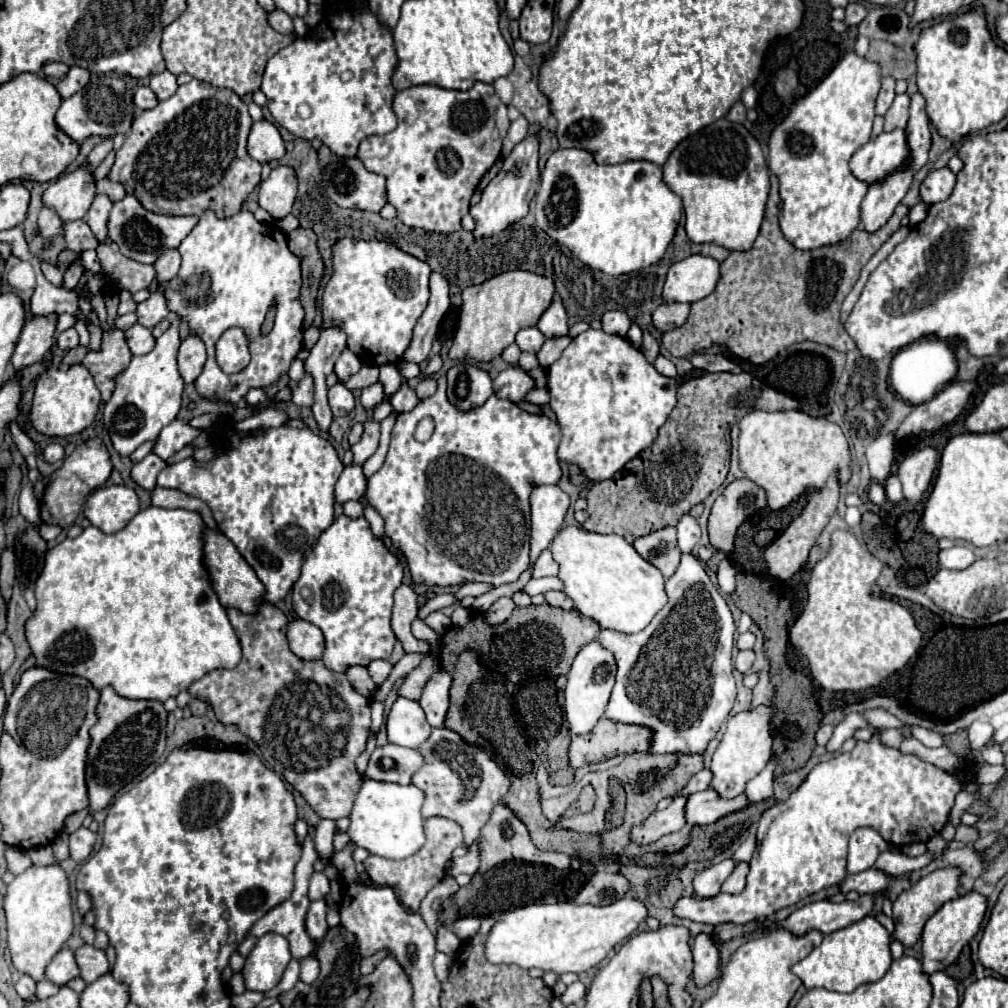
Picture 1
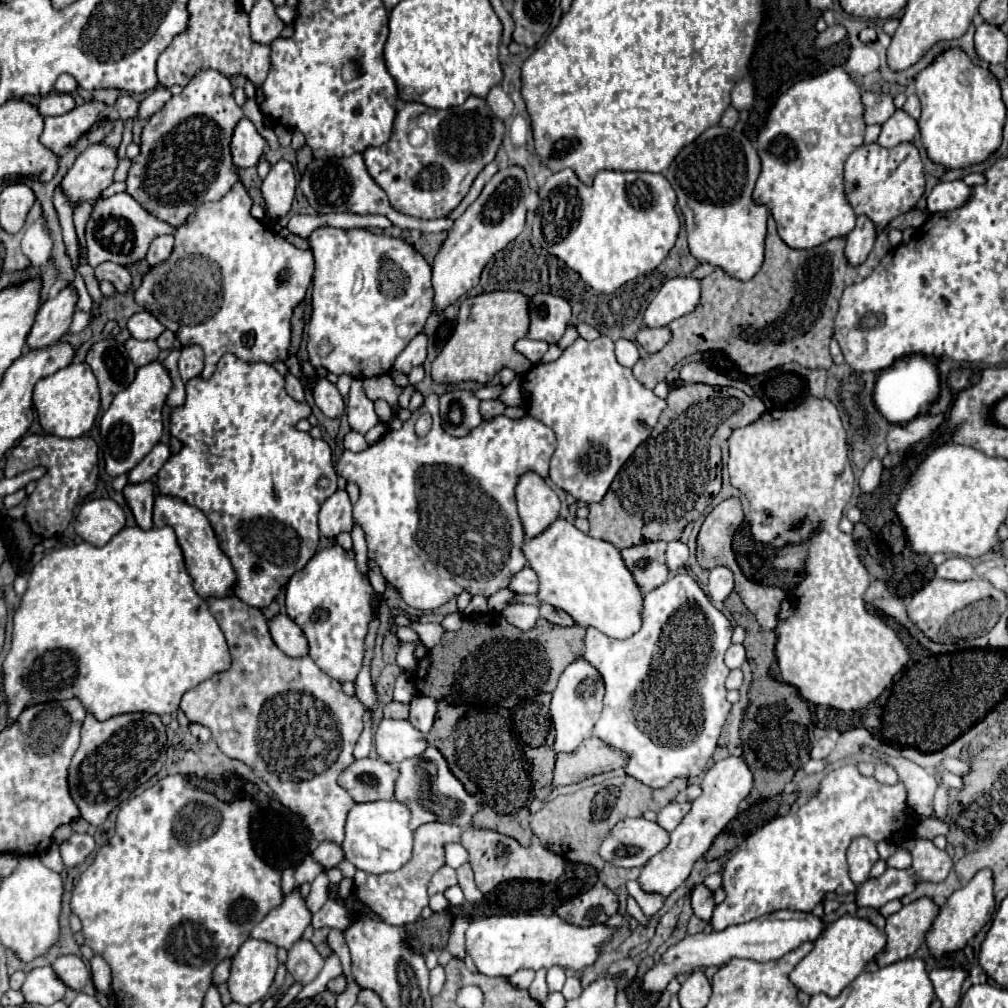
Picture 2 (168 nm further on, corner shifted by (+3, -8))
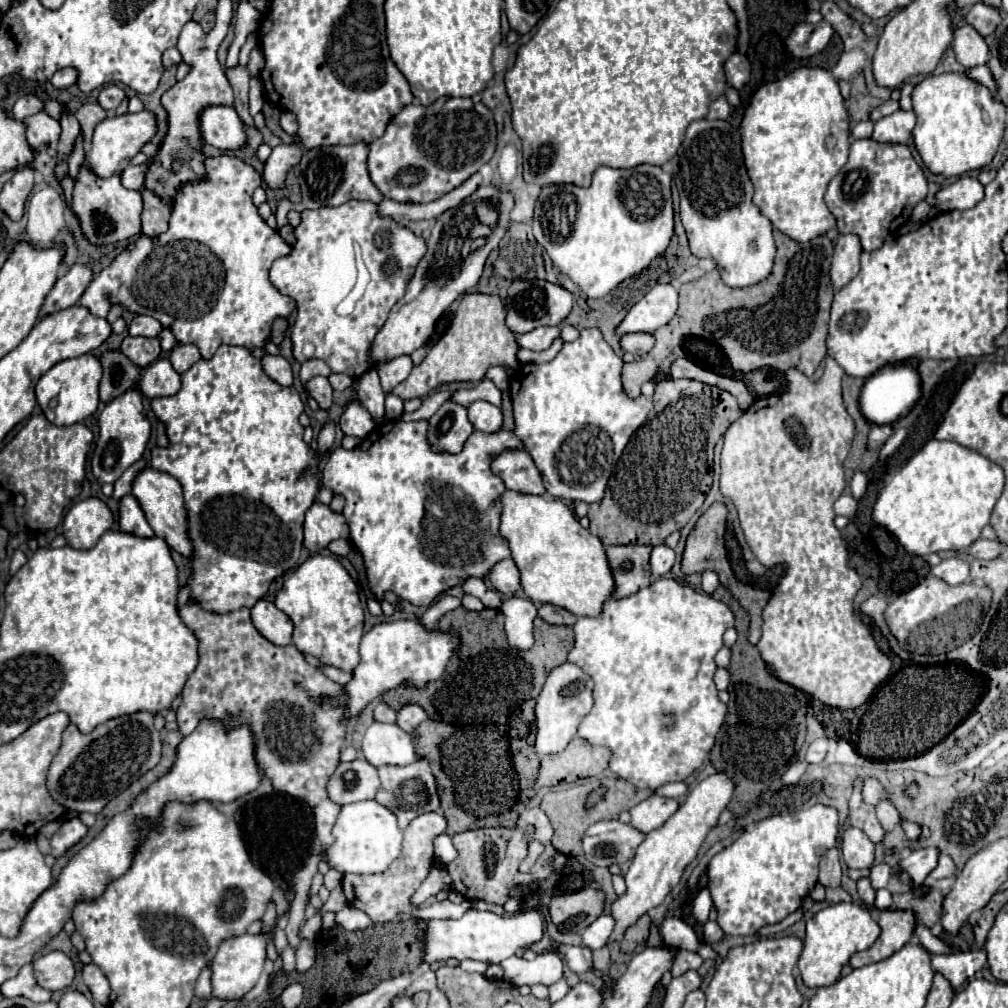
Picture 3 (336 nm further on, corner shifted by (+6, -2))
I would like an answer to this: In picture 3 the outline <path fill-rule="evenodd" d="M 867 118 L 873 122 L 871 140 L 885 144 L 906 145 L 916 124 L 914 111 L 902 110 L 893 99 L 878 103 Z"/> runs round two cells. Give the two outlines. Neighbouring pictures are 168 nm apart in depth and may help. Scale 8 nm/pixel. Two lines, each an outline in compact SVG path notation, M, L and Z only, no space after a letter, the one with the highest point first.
M889 99L887 101L878 103L877 108L873 109L867 118L869 118L869 120L872 122L877 122L880 120L880 118L884 118L884 116L890 116L890 114L894 114L894 112L900 109L899 101Z
M897 110L873 122L871 140L885 144L904 144L909 141L916 124L914 111Z

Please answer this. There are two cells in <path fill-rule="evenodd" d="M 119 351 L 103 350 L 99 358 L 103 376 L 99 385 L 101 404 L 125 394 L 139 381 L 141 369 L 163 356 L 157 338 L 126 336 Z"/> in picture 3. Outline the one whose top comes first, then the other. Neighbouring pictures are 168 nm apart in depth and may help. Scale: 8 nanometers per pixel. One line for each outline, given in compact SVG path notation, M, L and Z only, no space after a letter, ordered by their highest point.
M129 335L122 340L121 344L119 351L127 355L127 358L131 359L141 369L146 369L152 362L163 356L158 337L145 338Z
M103 350L99 359L103 368L99 385L101 404L125 394L134 384L137 384L141 377L141 368L121 351Z

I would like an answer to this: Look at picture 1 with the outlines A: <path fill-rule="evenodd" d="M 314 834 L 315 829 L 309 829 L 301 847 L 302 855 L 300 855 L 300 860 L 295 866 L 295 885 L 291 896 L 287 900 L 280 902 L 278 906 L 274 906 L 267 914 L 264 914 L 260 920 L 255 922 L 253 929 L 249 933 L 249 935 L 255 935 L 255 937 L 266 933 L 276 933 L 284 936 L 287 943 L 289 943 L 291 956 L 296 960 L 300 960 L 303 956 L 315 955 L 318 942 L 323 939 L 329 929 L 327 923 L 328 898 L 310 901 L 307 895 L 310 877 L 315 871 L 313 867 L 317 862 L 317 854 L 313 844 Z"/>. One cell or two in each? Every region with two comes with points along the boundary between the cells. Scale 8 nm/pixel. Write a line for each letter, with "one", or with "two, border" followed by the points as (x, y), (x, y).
A: two, border (311, 901), (304, 924), (308, 935), (317, 942)

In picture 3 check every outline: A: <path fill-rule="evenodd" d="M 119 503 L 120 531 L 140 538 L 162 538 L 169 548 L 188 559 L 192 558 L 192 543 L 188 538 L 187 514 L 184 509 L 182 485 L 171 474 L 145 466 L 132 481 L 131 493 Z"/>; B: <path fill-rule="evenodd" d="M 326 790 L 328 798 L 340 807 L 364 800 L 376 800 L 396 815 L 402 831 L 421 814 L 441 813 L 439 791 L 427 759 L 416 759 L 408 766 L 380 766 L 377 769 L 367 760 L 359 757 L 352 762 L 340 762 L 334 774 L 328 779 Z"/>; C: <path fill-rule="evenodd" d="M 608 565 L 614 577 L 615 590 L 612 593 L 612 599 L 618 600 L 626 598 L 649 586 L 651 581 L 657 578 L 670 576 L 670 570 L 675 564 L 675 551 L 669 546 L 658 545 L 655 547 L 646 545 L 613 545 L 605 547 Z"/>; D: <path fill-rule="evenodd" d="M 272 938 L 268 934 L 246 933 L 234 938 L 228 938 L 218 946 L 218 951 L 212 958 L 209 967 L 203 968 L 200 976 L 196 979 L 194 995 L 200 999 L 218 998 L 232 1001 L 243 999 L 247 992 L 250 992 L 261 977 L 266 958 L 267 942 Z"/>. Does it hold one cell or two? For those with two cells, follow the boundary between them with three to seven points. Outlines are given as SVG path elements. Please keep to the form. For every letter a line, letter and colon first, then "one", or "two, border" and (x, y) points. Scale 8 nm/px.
A: two, border (131, 492), (143, 514), (154, 535)
B: two, border (377, 769), (379, 786), (374, 798)
C: two, border (653, 547), (648, 560), (651, 580)
D: two, border (209, 966), (210, 982), (210, 997)

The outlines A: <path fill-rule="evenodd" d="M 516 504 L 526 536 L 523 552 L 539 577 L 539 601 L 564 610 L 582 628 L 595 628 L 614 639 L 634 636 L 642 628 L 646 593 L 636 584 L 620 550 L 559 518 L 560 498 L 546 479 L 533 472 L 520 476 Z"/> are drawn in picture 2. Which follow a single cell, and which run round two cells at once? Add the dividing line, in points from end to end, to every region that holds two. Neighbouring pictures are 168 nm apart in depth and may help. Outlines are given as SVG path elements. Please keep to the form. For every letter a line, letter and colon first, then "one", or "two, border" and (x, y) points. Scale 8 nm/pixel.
A: two, border (558, 517), (541, 533), (526, 538)

